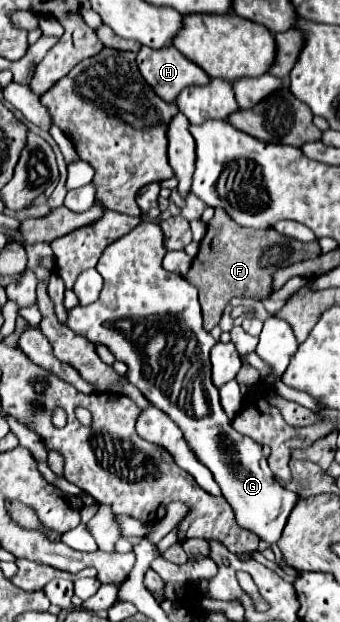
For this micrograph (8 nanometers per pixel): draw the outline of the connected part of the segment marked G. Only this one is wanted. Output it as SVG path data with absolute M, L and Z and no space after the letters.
M139 223L131 233L119 237L99 257L99 263L95 269L103 277L103 291L99 299L87 307L73 307L67 309L67 321L65 325L75 331L77 335L89 339L93 345L105 345L115 359L123 361L129 371L129 381L143 393L143 397L163 413L171 417L171 421L183 431L183 437L193 449L195 457L213 473L215 481L221 487L223 497L233 507L237 523L253 533L257 533L267 543L277 543L289 511L295 507L295 501L299 499L297 493L281 487L267 467L267 459L261 453L261 445L257 445L253 439L239 435L235 429L229 427L229 419L219 403L219 391L211 383L211 363L209 363L209 351L217 343L205 329L201 321L201 307L197 301L197 289L183 279L181 275L175 275L167 269L163 269L163 257L165 257L165 235L163 229L155 223Z

